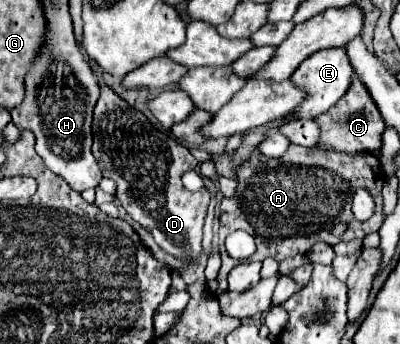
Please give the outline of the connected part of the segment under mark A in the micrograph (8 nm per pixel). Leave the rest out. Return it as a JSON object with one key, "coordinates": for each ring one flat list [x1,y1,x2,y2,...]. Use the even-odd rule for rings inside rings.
{"coordinates":[[290,145,284,157,280,159,264,159,256,153,248,163,238,169,238,191,232,199,222,199,220,203,220,253,222,267,218,271,218,293,226,291,226,277,234,267,234,259,224,249,224,239,242,229,256,239,254,261,264,261,264,257,274,257,282,261,296,253,304,255,314,243,316,235,324,237,328,245,336,245,340,241,362,239,364,235,378,231,384,215,382,215,382,185,384,177,378,169,378,159,374,155,350,157,334,151,318,151,316,147,306,149,298,145],[364,187,376,201,376,211,368,221,358,221,350,211,350,199,354,189],[346,221,350,227,342,237,334,237,330,229]]}

